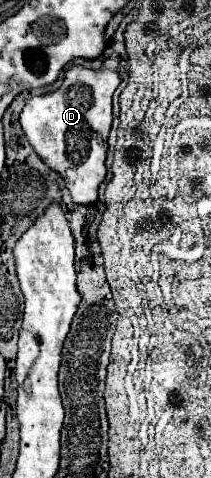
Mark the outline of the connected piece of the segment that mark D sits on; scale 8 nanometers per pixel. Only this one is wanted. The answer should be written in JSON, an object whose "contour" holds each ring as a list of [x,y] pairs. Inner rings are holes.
{"contour":[[[72,66],[66,70],[62,86],[44,96],[32,96],[22,114],[22,130],[32,144],[34,152],[58,172],[78,206],[90,206],[98,200],[98,186],[106,178],[106,152],[108,132],[112,126],[112,94],[120,78],[114,70],[90,70]]]}

